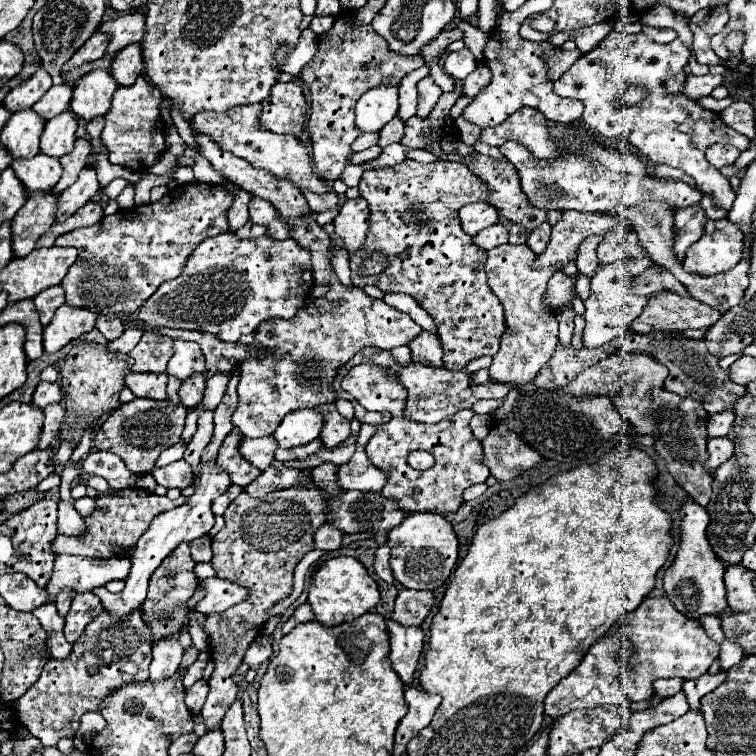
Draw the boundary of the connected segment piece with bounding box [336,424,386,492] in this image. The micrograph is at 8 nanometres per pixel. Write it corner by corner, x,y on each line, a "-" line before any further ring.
360,424
360,432
358,432
358,440
356,440
356,452
350,458
350,462
338,466
336,470
336,482
340,488
344,490
364,490
364,492
380,492
386,478
382,470
376,470
376,466
372,466
372,462
368,462
368,456
364,452
366,442
370,440
370,436
376,434
380,426
374,424

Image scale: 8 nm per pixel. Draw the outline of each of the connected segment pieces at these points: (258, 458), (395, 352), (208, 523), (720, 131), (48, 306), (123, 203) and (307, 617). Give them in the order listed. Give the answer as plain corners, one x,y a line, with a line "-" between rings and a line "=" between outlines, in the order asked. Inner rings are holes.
242,436
238,452
240,452
240,456
246,462
256,466
258,470
264,470
264,468
272,466
276,448
278,446
276,446
276,440
272,436
266,436
266,438
248,438
248,436
=
398,346
398,348
392,348
392,350
390,350
390,354
392,354
392,356
394,356
394,360
396,360
398,364
402,364
402,366
408,366
408,364
412,362
412,354
410,354
408,346
=
202,464
198,470
198,478
194,480
194,494
178,508
168,510
158,514
152,524
148,526
148,530
140,536
136,548
132,550
132,572
126,580
126,588
120,594
112,594
106,588
96,588
94,594
100,594
102,602
104,602
104,610
112,616
126,616
132,614
134,610
138,610
146,598
146,588
148,588
148,580
152,576
152,572
160,566
160,562
172,554
172,550
176,550
176,546
180,546
182,542
192,542
204,534
210,532
210,528
214,526
214,514
210,510
210,504
214,498
218,498
220,494
224,494
228,490
230,482
228,482
228,474
224,474
224,470
216,470
216,464
=
612,32
608,34
592,52
582,54
568,72
564,72
560,76
560,82
554,84
556,94
566,96
566,98
576,98
584,102
584,114
582,114
582,122
588,128
594,128
602,138
608,140
620,140
628,138
630,144
652,164
668,164
672,168
680,168
682,172
686,172
690,178
694,178
696,188
710,196
712,202
724,210
732,208
734,202
734,190
730,190
730,184
726,180
726,176
716,170
714,166
708,164
708,160
704,158
704,150
710,144
716,142
724,142
724,136
744,136
736,130
732,130
730,126
726,126
720,118
720,114
704,110
698,102
694,102
692,98
688,98
684,94
684,82
686,82
686,74
684,74
684,66
688,64
690,58
690,50
682,44
682,40
674,40
670,44
658,44
648,40
642,32
640,34
624,34
624,32
-
632,84
640,84
640,86
648,86
648,98
644,102
640,102
640,106
632,106
632,108
624,108
620,106
620,90
626,90
=
50,286
44,292
40,292
38,296
34,296
34,304
36,304
36,310
40,312
40,322
44,326
50,324
56,308
64,304
64,298
66,298
66,294
60,286
=
129,184
118,196
117,201
121,210
130,210
134,208
134,186
=
304,602
304,604
300,604
300,606
294,610
294,614
282,624
282,632
288,634
296,624
300,624
300,622
310,622
310,620
314,620
314,612
312,612
312,606
310,606
308,602

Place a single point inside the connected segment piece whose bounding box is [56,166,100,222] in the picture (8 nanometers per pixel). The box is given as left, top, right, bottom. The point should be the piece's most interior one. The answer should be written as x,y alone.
87,185

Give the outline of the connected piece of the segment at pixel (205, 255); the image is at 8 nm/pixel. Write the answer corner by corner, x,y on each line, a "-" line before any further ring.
228,232
200,242
196,250
190,254
182,274
174,280
162,282
162,286
138,310
138,318
152,328
168,326
168,328
200,330
216,334
224,342
236,342
240,336
254,332
266,320
294,318
312,286
314,286
312,254
310,250
302,248
296,240
292,238
272,240
268,236
260,236
256,240
250,238
240,240
236,238
234,232

